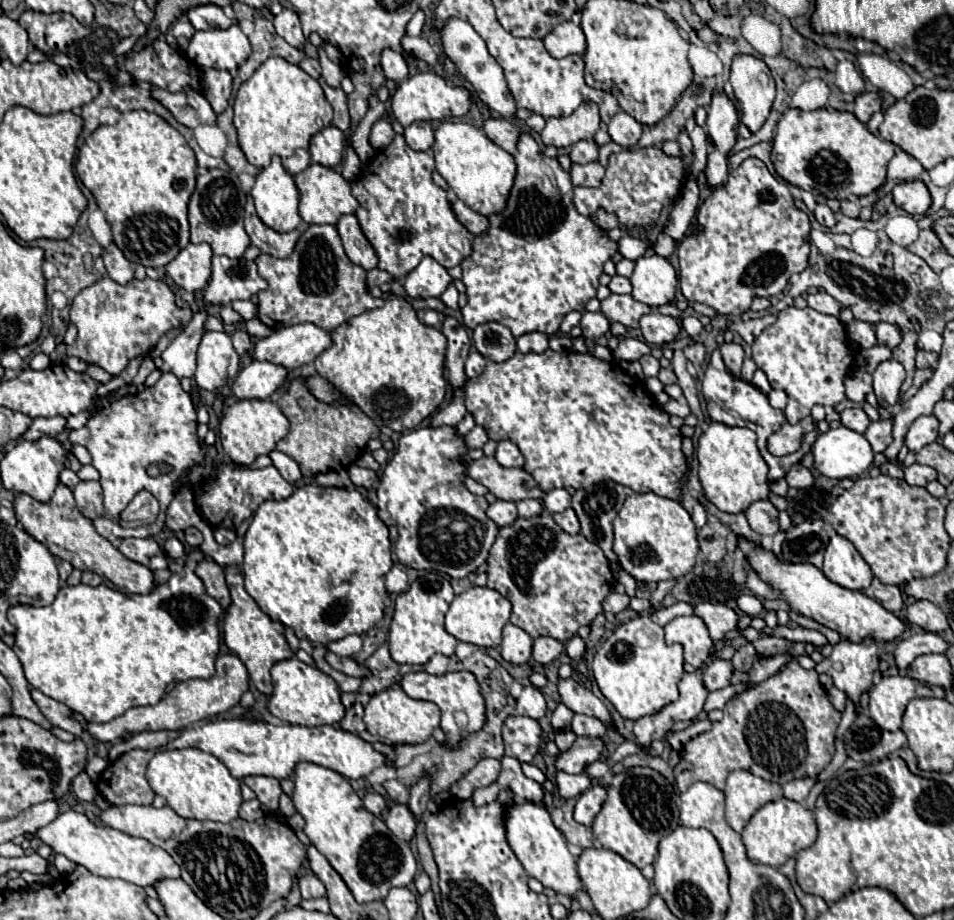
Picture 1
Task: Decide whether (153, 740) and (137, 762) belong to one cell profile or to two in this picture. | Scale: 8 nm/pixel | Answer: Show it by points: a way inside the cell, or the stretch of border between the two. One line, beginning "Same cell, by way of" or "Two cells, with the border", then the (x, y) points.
Two cells, with the border (108, 763), (113, 763), (119, 756), (122, 756), (123, 754), (126, 754), (127, 752), (130, 752), (134, 749), (156, 751)

